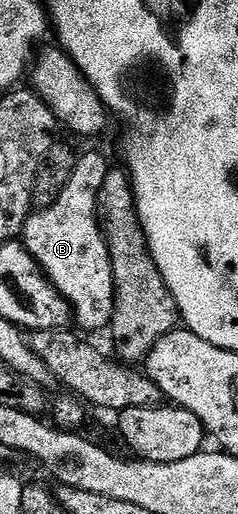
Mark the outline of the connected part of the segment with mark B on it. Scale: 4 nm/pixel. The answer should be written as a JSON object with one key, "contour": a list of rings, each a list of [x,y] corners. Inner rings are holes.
{"contour":[[[81,152],[74,167],[74,175],[70,175],[70,183],[66,183],[62,195],[58,195],[58,199],[54,199],[52,205],[37,208],[24,224],[22,234],[24,248],[28,249],[32,258],[40,264],[40,270],[48,276],[48,282],[68,300],[75,324],[80,324],[81,330],[107,330],[112,324],[114,295],[116,294],[114,271],[110,267],[110,251],[106,247],[106,239],[102,235],[96,214],[98,191],[102,191],[102,183],[106,179],[109,168],[110,162],[102,154]]]}

